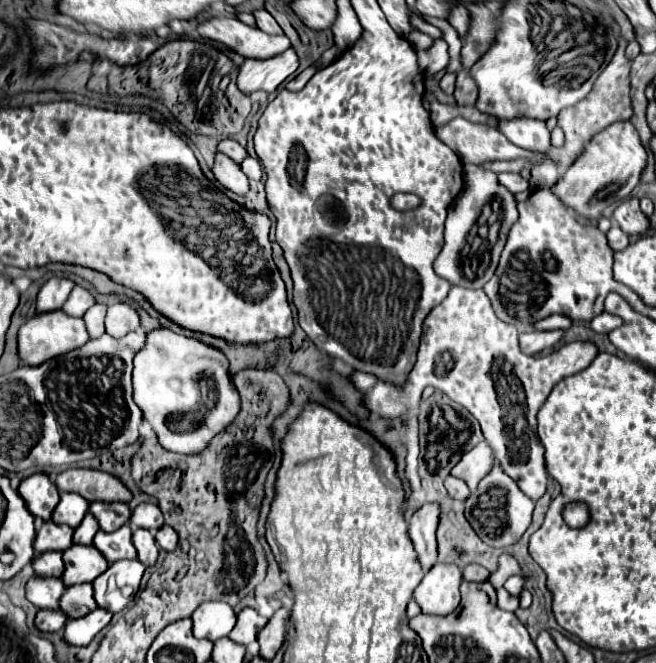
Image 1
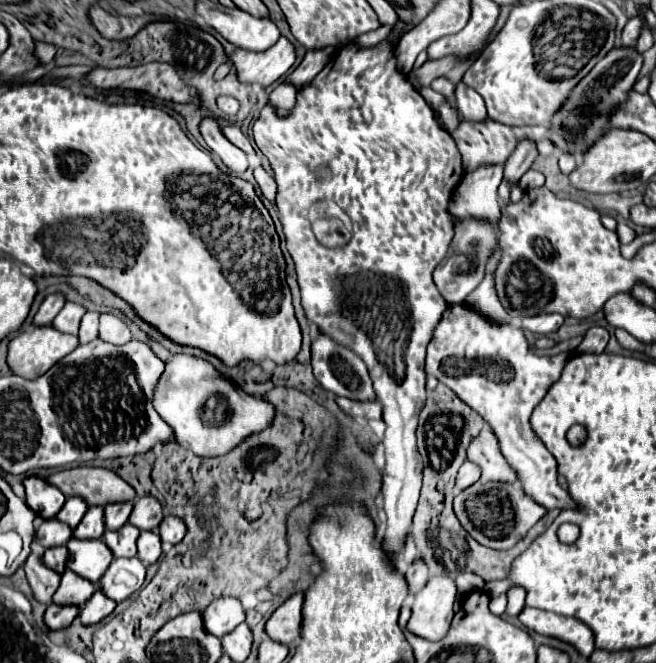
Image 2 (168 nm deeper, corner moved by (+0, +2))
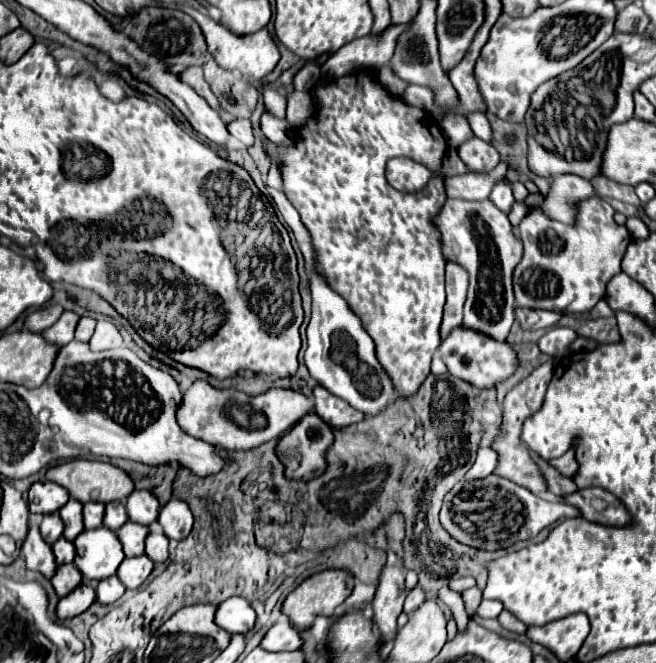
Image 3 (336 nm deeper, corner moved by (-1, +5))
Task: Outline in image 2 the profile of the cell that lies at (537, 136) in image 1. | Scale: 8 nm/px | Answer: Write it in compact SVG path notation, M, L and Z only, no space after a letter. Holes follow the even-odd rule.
M520 140L514 154L506 160L506 166L504 166L504 178L510 180L510 182L518 182L520 176L524 172L530 170L530 166L534 164L534 160L538 158L538 148L536 148L536 142L534 140Z

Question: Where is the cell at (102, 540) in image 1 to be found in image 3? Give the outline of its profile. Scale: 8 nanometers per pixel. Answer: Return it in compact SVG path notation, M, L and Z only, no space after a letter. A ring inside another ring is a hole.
M127 521L117 531L117 535L119 535L121 543L123 543L125 557L137 557L137 555L143 555L145 553L145 537L149 535L149 527Z

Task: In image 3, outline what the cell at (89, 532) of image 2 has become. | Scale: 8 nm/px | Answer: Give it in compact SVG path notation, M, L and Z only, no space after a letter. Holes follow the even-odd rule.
M85 503L83 505L83 517L85 517L85 529L95 529L103 525L105 505L103 503Z

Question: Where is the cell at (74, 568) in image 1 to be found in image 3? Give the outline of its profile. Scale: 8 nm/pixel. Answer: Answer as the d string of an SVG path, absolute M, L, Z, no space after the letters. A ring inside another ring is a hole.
M107 527L83 531L73 543L77 549L75 565L79 565L79 571L89 581L99 581L115 575L121 561L125 559L117 533Z

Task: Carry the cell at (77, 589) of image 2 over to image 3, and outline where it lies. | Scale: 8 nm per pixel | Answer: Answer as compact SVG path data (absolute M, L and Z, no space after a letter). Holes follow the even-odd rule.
M75 563L59 565L55 575L51 577L51 583L53 583L59 597L65 597L67 593L71 593L81 581L83 581L83 575L81 575L81 571L77 569Z

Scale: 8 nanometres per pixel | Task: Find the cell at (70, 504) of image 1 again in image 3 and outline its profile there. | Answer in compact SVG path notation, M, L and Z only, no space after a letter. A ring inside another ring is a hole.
M69 499L63 509L59 509L59 515L65 523L63 537L73 541L81 531L83 531L83 513L81 513L81 503L77 499Z

